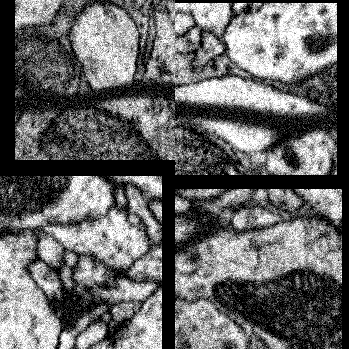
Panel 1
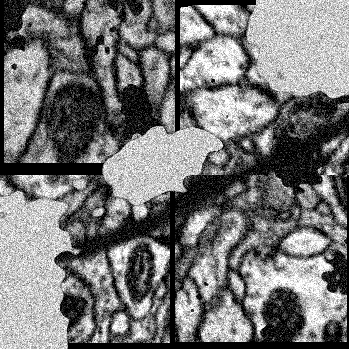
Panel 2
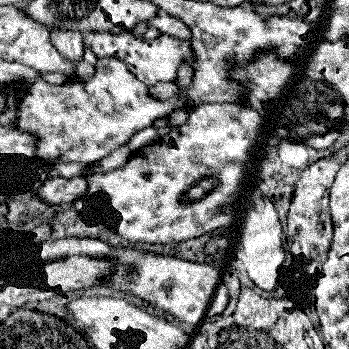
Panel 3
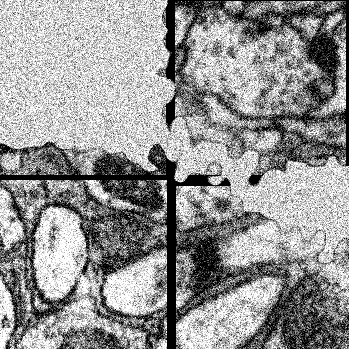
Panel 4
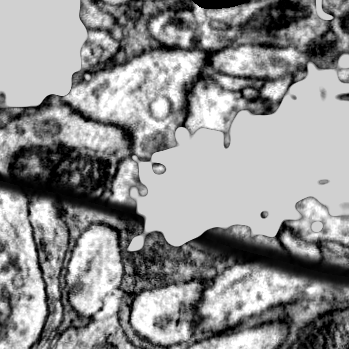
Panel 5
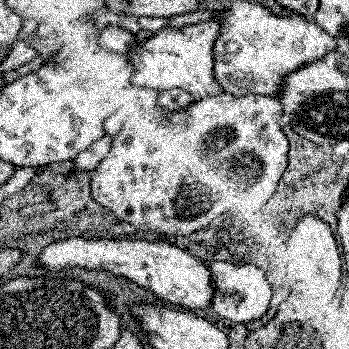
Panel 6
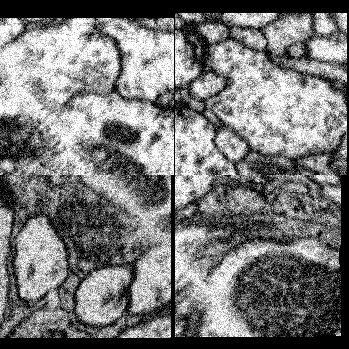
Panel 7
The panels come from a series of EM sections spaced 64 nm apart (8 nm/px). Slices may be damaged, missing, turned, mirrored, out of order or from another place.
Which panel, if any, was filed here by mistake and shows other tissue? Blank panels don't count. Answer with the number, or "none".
2

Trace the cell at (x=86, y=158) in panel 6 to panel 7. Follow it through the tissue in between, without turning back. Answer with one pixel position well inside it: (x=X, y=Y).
(x=227, y=143)

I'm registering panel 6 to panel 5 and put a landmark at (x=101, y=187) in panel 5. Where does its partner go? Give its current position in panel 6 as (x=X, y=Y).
(x=291, y=124)

